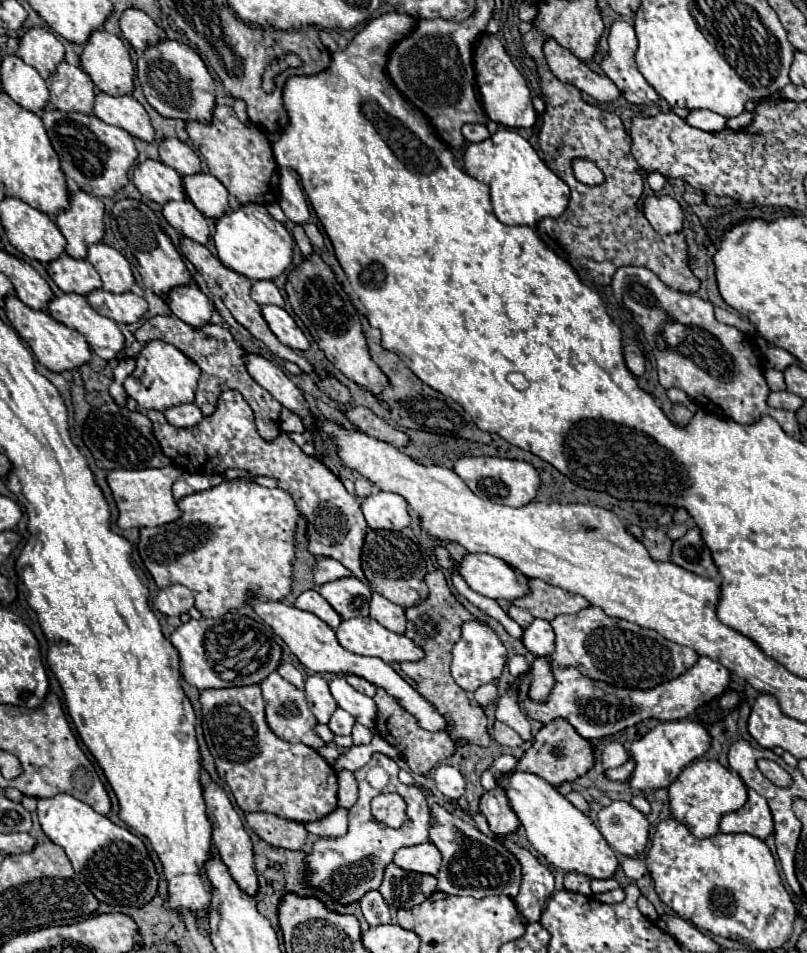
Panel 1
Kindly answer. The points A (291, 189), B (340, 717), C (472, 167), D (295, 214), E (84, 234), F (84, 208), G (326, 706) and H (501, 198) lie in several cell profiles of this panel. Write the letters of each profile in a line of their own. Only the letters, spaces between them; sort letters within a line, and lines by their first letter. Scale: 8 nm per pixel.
A D
B
C H
E F
G

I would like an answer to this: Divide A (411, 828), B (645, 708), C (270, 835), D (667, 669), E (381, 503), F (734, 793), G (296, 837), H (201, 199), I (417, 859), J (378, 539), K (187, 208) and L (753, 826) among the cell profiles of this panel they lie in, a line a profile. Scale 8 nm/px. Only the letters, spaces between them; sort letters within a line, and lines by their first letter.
A
B
C G
D
E
F
H
I
J
K
L

